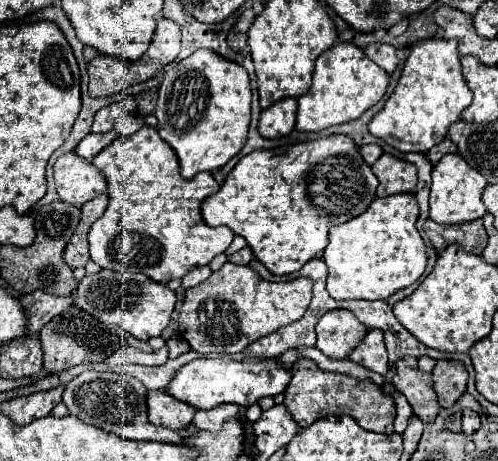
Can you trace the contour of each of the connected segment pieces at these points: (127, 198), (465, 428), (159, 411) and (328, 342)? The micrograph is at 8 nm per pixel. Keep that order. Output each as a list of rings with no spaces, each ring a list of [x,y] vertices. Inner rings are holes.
[[[141,127],[131,137],[113,139],[93,165],[107,179],[109,205],[101,219],[89,231],[91,259],[103,267],[125,273],[143,273],[157,283],[185,277],[191,269],[209,265],[209,261],[227,251],[233,241],[229,227],[211,227],[203,223],[201,203],[219,189],[211,173],[199,173],[193,179],[179,175],[179,159],[155,127]]]
[[[465,409],[465,411],[463,411],[463,425],[461,425],[461,433],[471,435],[471,433],[475,433],[475,431],[479,429],[479,425],[481,425],[479,415],[477,415],[475,411],[471,411],[471,409]]]
[[[149,391],[147,407],[149,407],[149,421],[153,425],[169,427],[173,431],[185,429],[193,421],[197,411],[195,407],[173,399],[165,391]]]
[[[335,309],[317,321],[317,349],[333,359],[345,359],[347,353],[361,341],[367,327],[357,321],[351,311]]]

